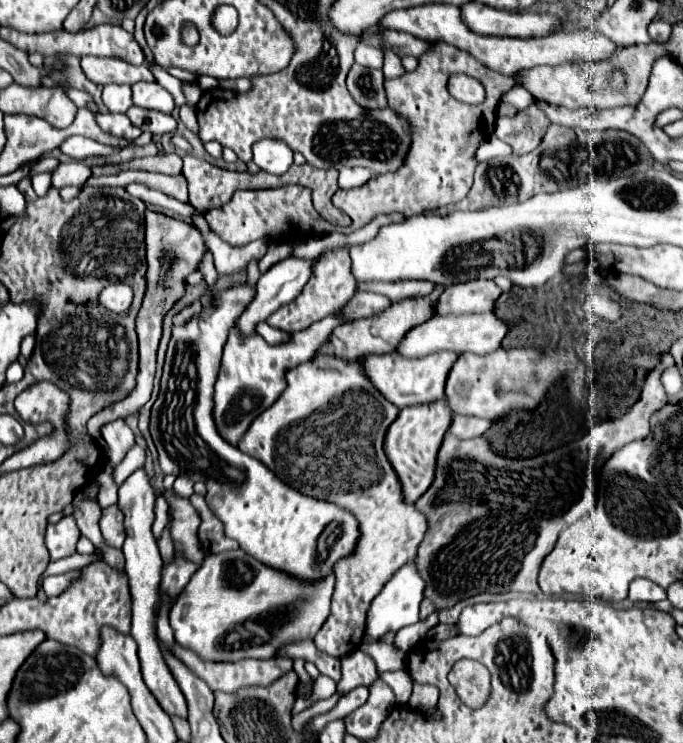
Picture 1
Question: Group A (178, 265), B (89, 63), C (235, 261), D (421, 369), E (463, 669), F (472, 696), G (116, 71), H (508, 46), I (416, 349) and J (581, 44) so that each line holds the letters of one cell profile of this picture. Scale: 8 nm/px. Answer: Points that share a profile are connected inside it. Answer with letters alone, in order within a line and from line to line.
A
B G
C
D
E F
H J
I

